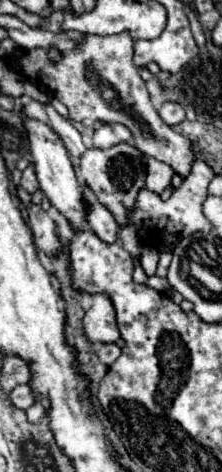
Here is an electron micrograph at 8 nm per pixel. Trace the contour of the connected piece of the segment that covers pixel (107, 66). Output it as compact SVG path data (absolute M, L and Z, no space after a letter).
M127 32L115 36L85 36L85 42L81 42L69 54L63 54L59 64L51 64L43 48L25 52L19 58L19 64L31 80L41 84L51 96L55 96L69 108L71 120L125 124L133 132L135 146L141 152L155 156L165 164L171 164L175 172L187 176L187 172L191 170L191 160L195 160L191 152L191 142L185 136L173 132L167 124L163 124L163 120L159 120L145 82L139 76L139 68L133 64L131 44L133 38Z

